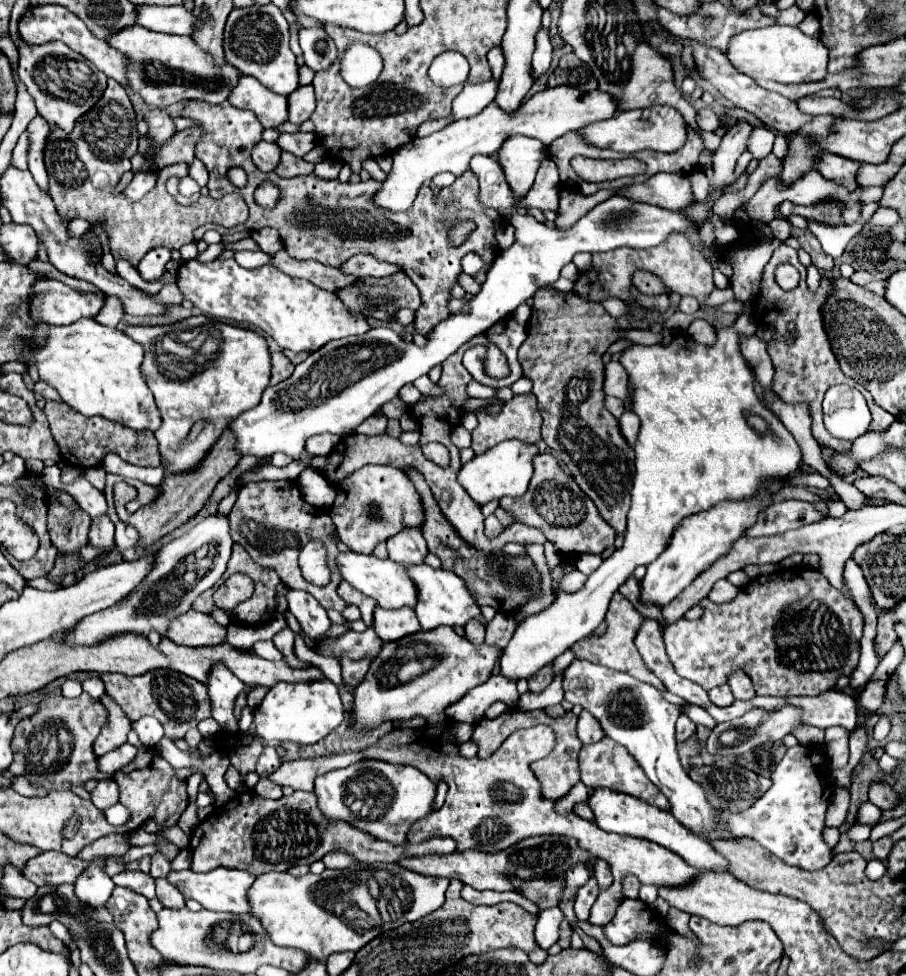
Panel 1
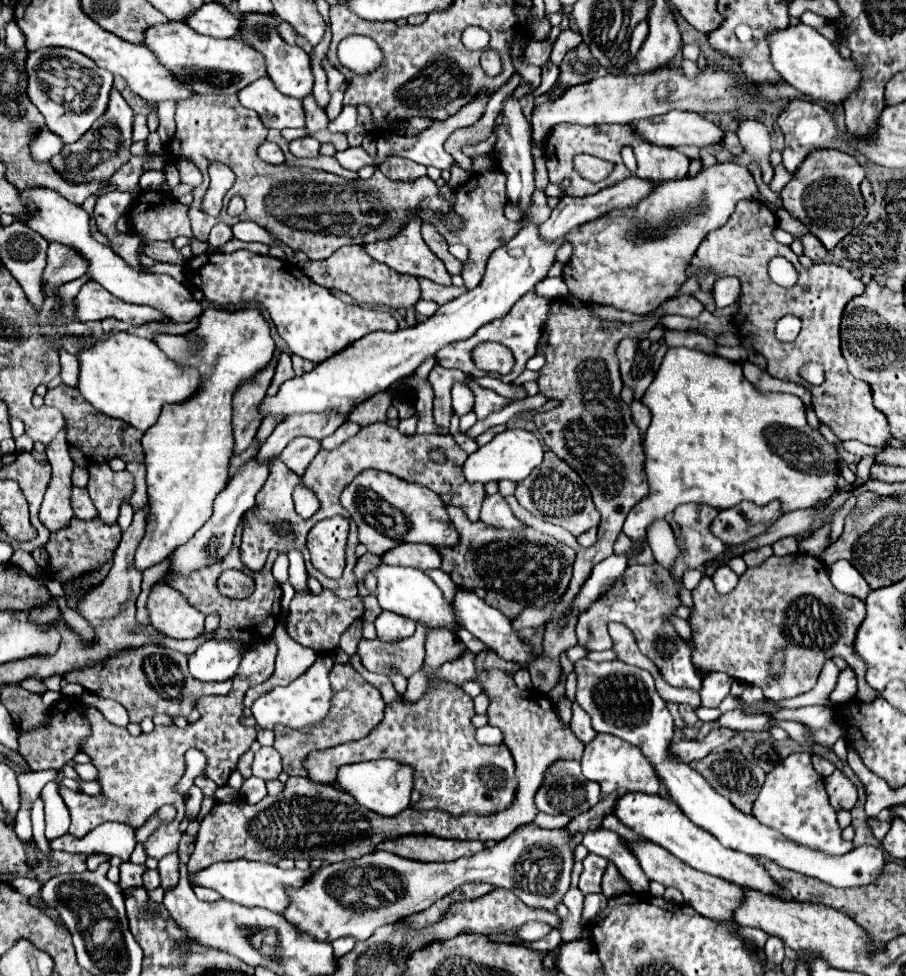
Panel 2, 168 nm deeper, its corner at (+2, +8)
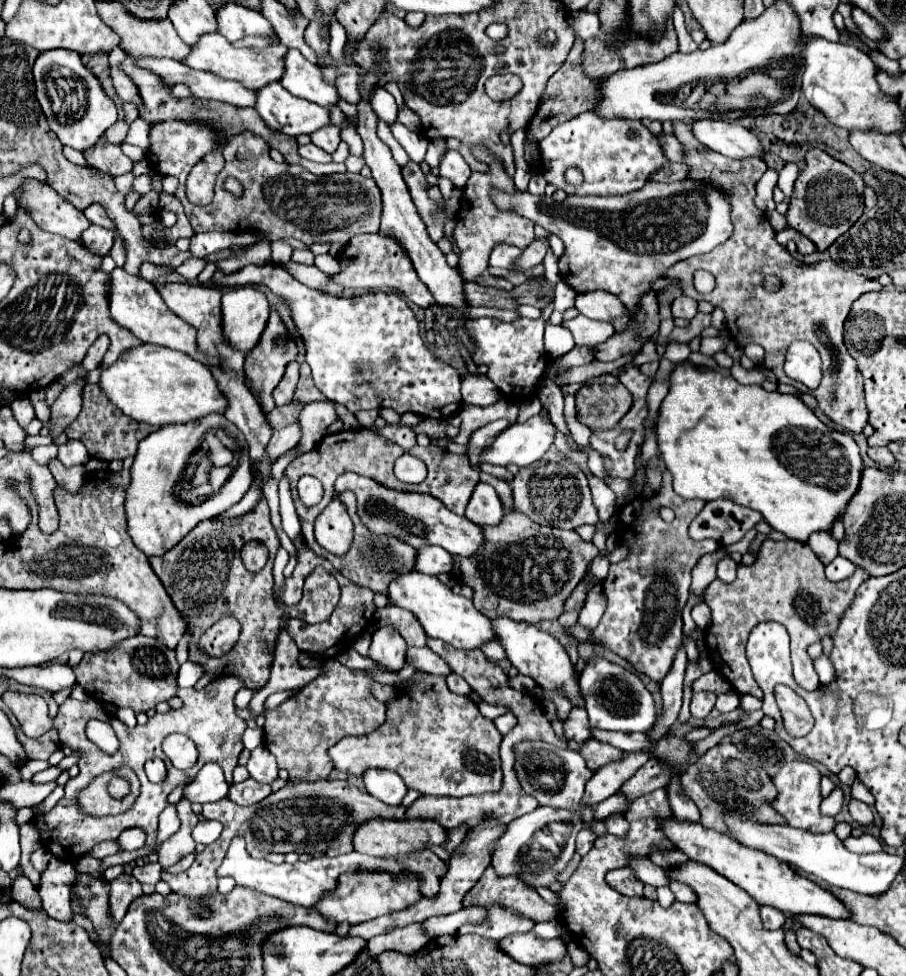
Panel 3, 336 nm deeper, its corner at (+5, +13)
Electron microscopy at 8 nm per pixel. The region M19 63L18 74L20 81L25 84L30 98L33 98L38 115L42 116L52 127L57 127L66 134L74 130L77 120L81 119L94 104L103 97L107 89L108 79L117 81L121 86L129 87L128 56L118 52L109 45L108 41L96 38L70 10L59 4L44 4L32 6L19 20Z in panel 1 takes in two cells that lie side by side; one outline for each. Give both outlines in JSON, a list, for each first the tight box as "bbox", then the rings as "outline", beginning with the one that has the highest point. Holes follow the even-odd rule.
[{"bbox":[18,4,130,87],"outline":[[[59,4],[32,6],[26,11],[26,15],[19,20],[18,24],[19,36],[25,43],[40,45],[54,41],[64,42],[71,50],[81,54],[99,71],[104,72],[108,79],[117,81],[121,86],[129,87],[128,66],[130,58],[122,52],[118,52],[116,48],[111,47],[108,41],[96,38],[89,31],[87,25],[64,6]]]},{"bbox":[17,40,108,134],"outline":[[[23,40],[17,42],[19,78],[25,84],[30,98],[33,98],[38,115],[52,127],[57,127],[66,134],[71,133],[77,120],[103,97],[108,85],[107,75],[89,63],[84,56],[71,50],[64,42],[54,41],[40,45],[27,44]]]}]

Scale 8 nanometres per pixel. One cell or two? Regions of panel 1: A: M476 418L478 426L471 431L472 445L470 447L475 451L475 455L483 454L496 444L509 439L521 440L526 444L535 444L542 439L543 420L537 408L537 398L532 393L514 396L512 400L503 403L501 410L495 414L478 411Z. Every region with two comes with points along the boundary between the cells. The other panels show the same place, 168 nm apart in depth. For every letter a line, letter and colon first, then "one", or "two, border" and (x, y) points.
A: one

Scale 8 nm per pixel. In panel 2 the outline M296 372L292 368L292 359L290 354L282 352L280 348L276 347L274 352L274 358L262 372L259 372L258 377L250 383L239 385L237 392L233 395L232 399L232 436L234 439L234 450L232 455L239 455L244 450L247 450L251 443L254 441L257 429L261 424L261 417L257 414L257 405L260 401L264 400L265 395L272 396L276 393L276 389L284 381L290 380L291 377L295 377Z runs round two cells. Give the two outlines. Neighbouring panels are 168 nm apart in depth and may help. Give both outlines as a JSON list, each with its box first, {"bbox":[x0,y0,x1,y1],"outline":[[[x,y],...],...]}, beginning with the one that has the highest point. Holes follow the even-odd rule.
[{"bbox":[232,347,282,455],"outline":[[[276,347],[274,358],[258,377],[250,383],[239,385],[232,399],[232,436],[234,450],[232,455],[239,455],[247,450],[254,441],[261,417],[257,414],[257,405],[264,400],[276,366],[276,359],[282,350]]]},{"bbox":[266,352,296,396],"outline":[[[280,352],[278,359],[276,359],[276,366],[274,375],[272,376],[271,384],[268,386],[266,395],[272,396],[276,393],[276,389],[284,381],[290,380],[291,377],[295,377],[296,372],[292,368],[292,359],[287,352]]]}]

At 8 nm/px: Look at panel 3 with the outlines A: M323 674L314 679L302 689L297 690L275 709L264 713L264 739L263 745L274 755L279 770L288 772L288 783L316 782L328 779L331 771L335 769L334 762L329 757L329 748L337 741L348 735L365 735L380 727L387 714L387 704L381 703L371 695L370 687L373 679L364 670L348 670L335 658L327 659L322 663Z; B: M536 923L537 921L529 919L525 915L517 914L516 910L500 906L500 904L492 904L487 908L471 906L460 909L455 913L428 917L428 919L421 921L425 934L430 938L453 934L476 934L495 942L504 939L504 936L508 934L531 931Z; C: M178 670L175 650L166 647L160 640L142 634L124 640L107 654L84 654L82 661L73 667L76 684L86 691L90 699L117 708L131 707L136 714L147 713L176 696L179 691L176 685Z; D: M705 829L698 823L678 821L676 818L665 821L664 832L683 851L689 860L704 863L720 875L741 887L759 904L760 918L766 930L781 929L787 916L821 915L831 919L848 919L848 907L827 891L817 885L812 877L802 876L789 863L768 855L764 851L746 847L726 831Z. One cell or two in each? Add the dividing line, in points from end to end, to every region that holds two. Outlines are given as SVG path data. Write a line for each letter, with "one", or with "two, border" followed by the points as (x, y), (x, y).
A: one
B: two, border (485, 908), (482, 920), (464, 922), (456, 930), (457, 933)
C: one
D: two, border (759, 904), (763, 903), (773, 906), (787, 915)

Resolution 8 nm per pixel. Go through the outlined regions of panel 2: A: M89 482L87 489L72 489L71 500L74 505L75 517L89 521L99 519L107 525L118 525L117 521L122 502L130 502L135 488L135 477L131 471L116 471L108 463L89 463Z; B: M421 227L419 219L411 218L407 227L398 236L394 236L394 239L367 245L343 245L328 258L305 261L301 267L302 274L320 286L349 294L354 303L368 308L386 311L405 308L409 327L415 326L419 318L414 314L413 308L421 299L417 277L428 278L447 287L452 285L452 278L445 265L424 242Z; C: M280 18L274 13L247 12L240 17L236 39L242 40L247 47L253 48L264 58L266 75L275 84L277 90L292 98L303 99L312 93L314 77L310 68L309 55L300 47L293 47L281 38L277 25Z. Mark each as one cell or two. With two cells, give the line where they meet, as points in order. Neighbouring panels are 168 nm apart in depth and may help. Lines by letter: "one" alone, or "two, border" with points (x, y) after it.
A: two, border (86, 490), (98, 511), (98, 516)
B: two, border (363, 245), (363, 249), (373, 259), (386, 264), (395, 271), (416, 277)
C: one

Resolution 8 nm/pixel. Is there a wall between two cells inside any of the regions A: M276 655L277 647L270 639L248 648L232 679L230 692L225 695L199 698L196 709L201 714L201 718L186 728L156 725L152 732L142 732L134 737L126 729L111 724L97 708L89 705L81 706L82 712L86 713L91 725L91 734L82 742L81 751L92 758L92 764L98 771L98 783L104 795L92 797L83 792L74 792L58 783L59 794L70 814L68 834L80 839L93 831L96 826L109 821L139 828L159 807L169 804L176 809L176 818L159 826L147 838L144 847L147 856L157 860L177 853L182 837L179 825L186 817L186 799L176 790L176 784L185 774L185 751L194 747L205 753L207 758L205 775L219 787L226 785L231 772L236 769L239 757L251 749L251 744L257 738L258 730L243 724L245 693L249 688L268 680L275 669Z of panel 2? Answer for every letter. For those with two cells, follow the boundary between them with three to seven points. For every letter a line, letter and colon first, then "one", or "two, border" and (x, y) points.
A: one

